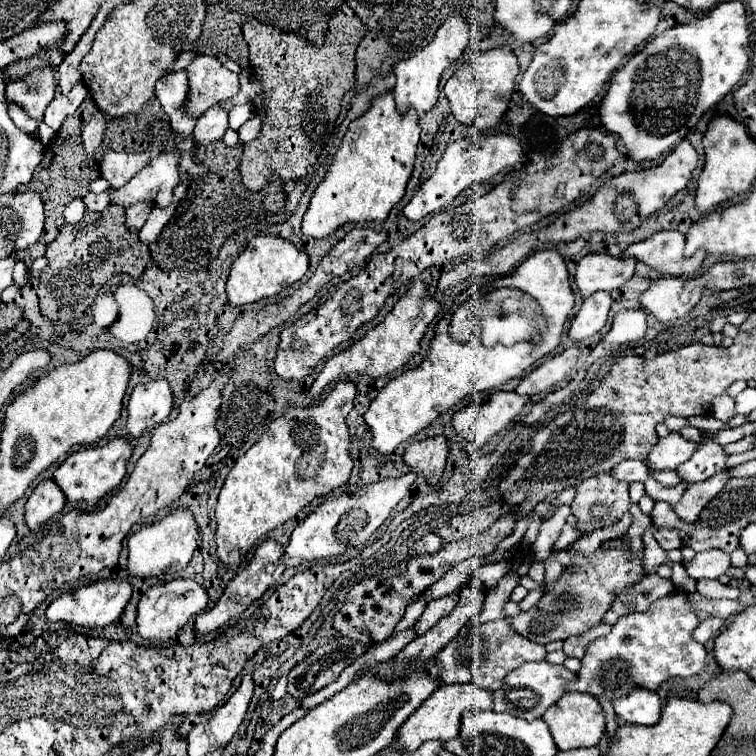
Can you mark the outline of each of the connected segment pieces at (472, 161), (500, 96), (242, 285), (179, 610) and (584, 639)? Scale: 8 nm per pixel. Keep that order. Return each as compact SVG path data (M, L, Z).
M497 134L497 136L477 136L475 140L457 140L453 144L449 144L449 148L445 150L443 158L439 160L437 170L433 172L433 176L419 188L419 192L411 198L411 202L403 208L403 214L407 220L417 222L429 214L439 212L441 208L445 208L447 204L453 202L453 198L465 190L471 184L477 182L485 182L491 176L499 174L501 170L515 166L521 160L521 146L513 136L507 134Z
M509 46L483 52L481 56L461 64L445 84L445 94L449 98L453 116L461 124L475 126L477 130L489 130L497 126L509 108L517 74L519 74L517 56L511 52Z
M255 236L245 252L233 262L227 278L227 296L233 306L245 306L263 298L281 294L285 288L299 282L309 268L307 254L299 252L289 240L277 236Z
M177 578L161 586L151 586L137 604L137 632L143 640L165 644L175 638L175 634L187 624L191 616L203 614L207 608L207 592L195 580Z
M599 624L599 626L591 628L591 630L587 630L587 634L571 636L571 638L567 638L567 640L565 640L563 652L565 652L567 656L573 656L573 658L583 658L587 644L589 644L589 642L593 642L595 638L603 636L603 634L609 634L609 630L611 630L611 626L609 626L609 624Z

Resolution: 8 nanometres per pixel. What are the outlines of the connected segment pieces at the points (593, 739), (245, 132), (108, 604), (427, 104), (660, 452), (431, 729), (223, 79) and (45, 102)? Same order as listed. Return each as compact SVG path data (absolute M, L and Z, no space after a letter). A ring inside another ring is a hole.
M567 692L555 706L551 706L543 714L543 722L549 726L555 744L559 750L573 750L573 748L591 748L597 746L599 740L605 736L605 714L597 698L581 692Z
M253 114L253 116L239 128L241 142L243 142L243 144L249 144L251 140L255 140L255 138L259 136L261 128L263 128L263 120L261 120L257 114Z
M117 576L107 578L103 582L93 582L89 586L81 586L71 594L63 594L61 598L53 600L49 608L45 610L45 616L49 622L67 622L75 624L85 630L95 630L95 628L105 628L107 624L115 622L121 614L123 608L127 606L131 598L131 584L127 580L121 580ZM115 578L115 580L113 580Z
M455 12L451 16L451 28L439 28L439 32L435 34L435 38L433 38L433 42L429 46L425 46L423 50L415 52L407 60L401 60L395 66L397 86L393 90L393 96L395 96L395 102L397 102L397 110L401 114L407 114L409 110L417 110L419 114L425 114L437 104L437 98L439 98L437 86L439 86L441 74L457 58L461 58L463 48L467 46L467 40L469 40L469 26L467 26L465 18L459 12Z
M671 432L665 438L659 438L657 446L647 456L647 462L653 470L675 470L679 464L683 464L695 450L699 450L701 442L705 442L705 434L697 442L685 440L681 434Z
M473 682L467 684L449 684L449 686L439 686L417 710L415 714L409 716L409 720L399 728L399 742L403 744L405 750L413 752L417 750L423 742L427 740L453 740L459 736L461 728L461 716L465 710L471 708L481 708L481 710L493 710L493 694L487 692L485 688L475 686Z
M199 56L195 58L189 66L187 66L187 76L189 76L189 84L191 84L191 90L189 90L189 100L187 100L187 106L185 106L185 112L199 118L209 106L221 102L221 100L227 100L231 96L235 96L240 90L239 74L231 72L229 68L225 68L217 56Z
M49 64L45 68L33 68L29 74L11 78L5 76L5 98L11 104L17 104L23 108L33 120L39 124L43 122L43 112L51 104L57 92L57 78L55 78L57 66Z

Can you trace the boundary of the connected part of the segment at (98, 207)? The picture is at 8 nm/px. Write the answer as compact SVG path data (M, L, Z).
M109 190L99 194L90 192L85 198L83 198L83 201L88 210L102 212L110 205Z

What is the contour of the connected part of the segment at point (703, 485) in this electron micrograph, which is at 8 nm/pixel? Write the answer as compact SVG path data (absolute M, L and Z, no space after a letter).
M727 470L715 474L715 478L709 478L707 482L699 482L695 486L689 486L683 498L671 506L671 510L677 514L681 522L695 522L699 512L707 506L711 498L715 498L727 482Z

